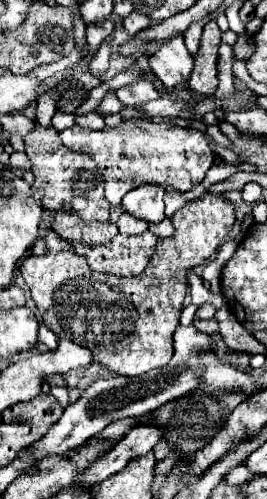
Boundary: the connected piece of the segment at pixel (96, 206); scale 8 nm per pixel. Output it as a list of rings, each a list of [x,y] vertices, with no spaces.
[[[36,125],[24,139],[26,155],[32,161],[34,185],[32,191],[44,191],[42,205],[50,211],[72,211],[82,221],[108,221],[110,203],[104,199],[104,177],[100,175],[94,159],[86,153],[76,153],[60,143],[60,133],[54,127]]]

